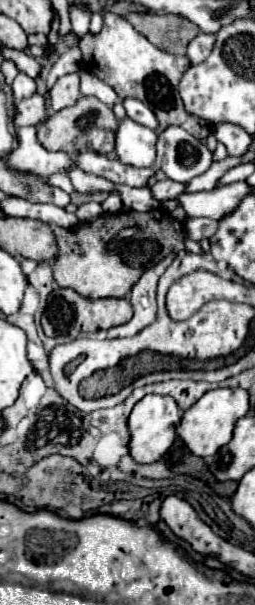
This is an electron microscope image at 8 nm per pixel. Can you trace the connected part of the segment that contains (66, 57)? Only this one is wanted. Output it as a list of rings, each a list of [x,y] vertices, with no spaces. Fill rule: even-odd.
[[[79,47],[63,49],[63,53],[59,55],[57,63],[51,67],[49,77],[47,77],[47,81],[45,81],[45,89],[47,89],[47,91],[45,91],[47,109],[49,109],[49,103],[51,103],[51,99],[49,99],[49,89],[55,85],[55,81],[57,81],[61,75],[71,73],[71,71],[77,71],[77,69],[79,69],[79,63],[81,63],[81,51],[79,51]]]

